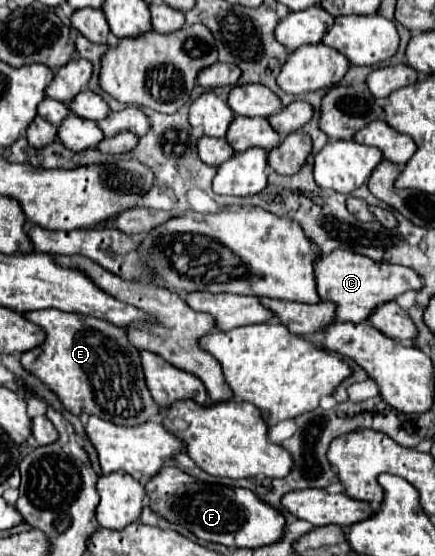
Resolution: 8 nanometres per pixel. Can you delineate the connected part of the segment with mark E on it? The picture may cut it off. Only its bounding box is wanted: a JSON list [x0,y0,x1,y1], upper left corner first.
[20,309,158,425]

